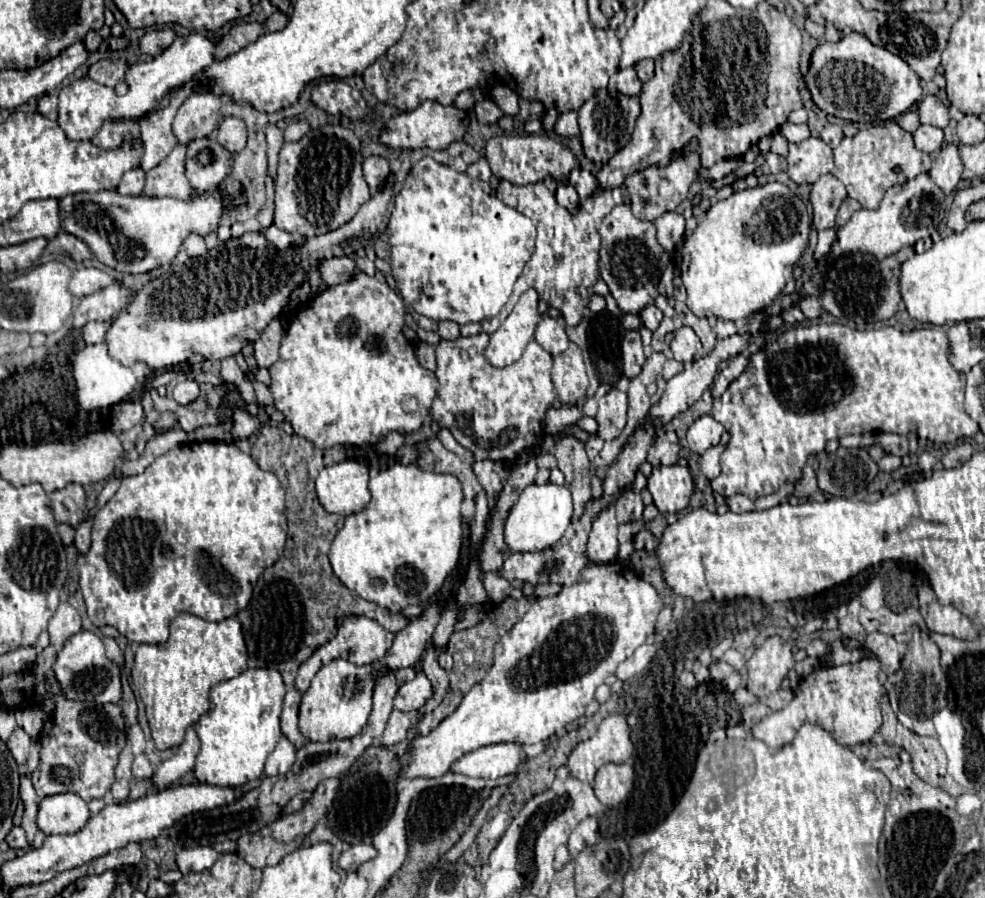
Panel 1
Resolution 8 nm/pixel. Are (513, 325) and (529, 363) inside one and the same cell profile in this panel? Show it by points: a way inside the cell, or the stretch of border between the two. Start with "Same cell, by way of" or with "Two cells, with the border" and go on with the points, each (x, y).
Two cells, with the border (489, 335), (489, 344), (484, 356), (494, 368), (505, 368), (517, 362), (522, 357), (526, 346), (534, 339)

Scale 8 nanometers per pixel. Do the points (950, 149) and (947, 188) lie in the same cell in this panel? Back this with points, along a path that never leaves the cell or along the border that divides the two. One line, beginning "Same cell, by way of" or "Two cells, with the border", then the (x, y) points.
Same cell, by way of (944, 177)

